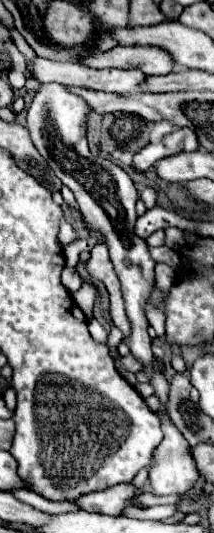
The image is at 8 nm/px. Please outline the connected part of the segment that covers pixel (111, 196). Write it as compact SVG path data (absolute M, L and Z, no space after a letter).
M44 83L36 91L28 111L26 111L26 129L30 133L30 139L34 147L40 151L48 167L62 179L62 183L74 193L80 211L86 219L86 223L100 231L106 239L106 245L110 249L110 259L114 263L114 269L122 283L122 293L126 301L126 315L132 323L132 335L130 339L124 339L124 343L130 347L130 351L144 363L144 371L152 377L152 387L156 389L156 395L166 401L166 387L168 381L162 373L154 373L150 367L152 361L152 339L148 335L148 319L144 315L144 305L152 293L154 287L154 261L148 253L148 245L144 239L134 235L134 223L136 223L136 211L134 205L138 201L136 187L128 173L118 167L116 163L94 157L86 143L86 119L90 113L90 105L78 97L76 93L68 91L60 83Z

